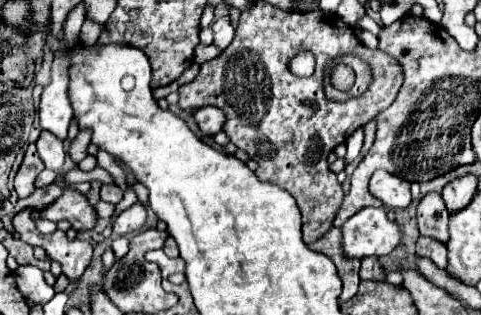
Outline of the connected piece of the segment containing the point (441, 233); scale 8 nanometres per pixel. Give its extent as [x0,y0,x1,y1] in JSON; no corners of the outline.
[417,194,449,244]

